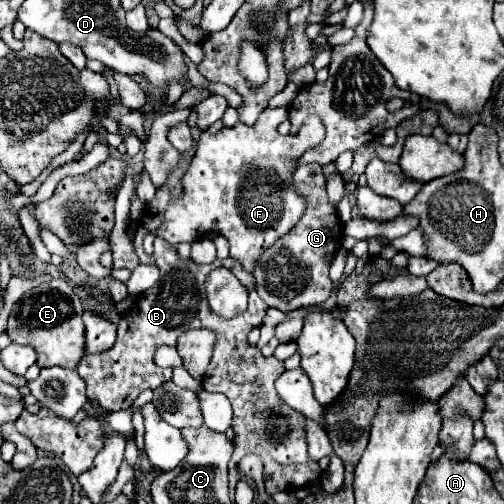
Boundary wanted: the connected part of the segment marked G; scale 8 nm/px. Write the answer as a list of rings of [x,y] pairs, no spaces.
[[[301,165],[295,171],[295,189],[307,197],[307,211],[299,223],[281,237],[271,249],[267,249],[253,269],[253,281],[259,297],[267,307],[281,309],[283,313],[317,307],[329,299],[333,283],[329,279],[329,265],[343,241],[341,223],[335,205],[329,201],[325,191],[325,177],[321,165]]]

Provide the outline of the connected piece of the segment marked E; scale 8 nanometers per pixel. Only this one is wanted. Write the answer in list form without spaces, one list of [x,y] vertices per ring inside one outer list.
[[[57,279],[57,293],[49,287],[37,287],[23,295],[21,301],[15,303],[7,331],[13,343],[31,345],[37,351],[39,367],[69,367],[77,369],[81,357],[85,355],[85,323],[81,319],[83,307],[81,299],[73,293],[71,285],[63,279]]]

